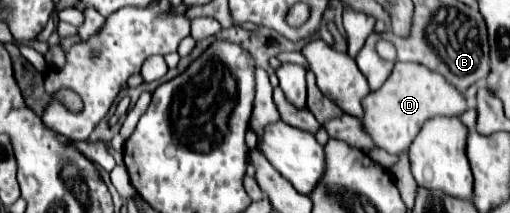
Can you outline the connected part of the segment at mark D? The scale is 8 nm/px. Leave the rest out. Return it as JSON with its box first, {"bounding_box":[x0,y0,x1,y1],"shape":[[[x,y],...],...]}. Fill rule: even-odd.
{"bounding_box":[360,63,468,155],"shape":[[[396,63],[380,91],[364,97],[364,115],[360,121],[376,147],[386,149],[392,155],[400,155],[410,147],[426,119],[436,115],[462,115],[466,109],[468,103],[464,95],[446,83],[444,77],[414,63]]]}

